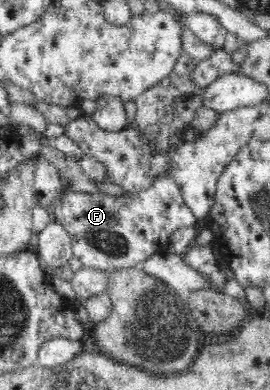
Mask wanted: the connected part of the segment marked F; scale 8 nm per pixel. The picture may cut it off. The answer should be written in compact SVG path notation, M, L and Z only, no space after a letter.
M163 175L156 179L149 189L129 195L117 195L104 193L82 193L65 191L50 207L50 213L54 221L59 222L70 235L72 256L79 258L82 265L92 267L102 272L109 272L117 268L140 266L151 255L158 254L163 247L161 243L167 243L173 231L184 227L196 226L199 219L185 204L179 186L171 178L171 175Z

